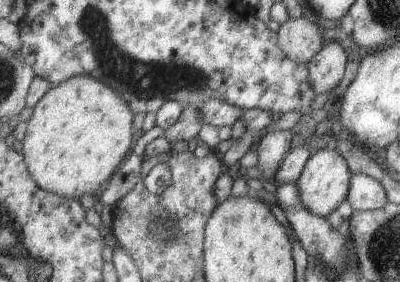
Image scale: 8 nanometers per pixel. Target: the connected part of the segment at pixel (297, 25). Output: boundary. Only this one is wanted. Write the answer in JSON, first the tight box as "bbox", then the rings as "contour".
{"bbox":[276,16,327,64],"contour":[[[303,16],[282,23],[276,34],[279,49],[296,64],[306,64],[327,41],[321,27]]]}

